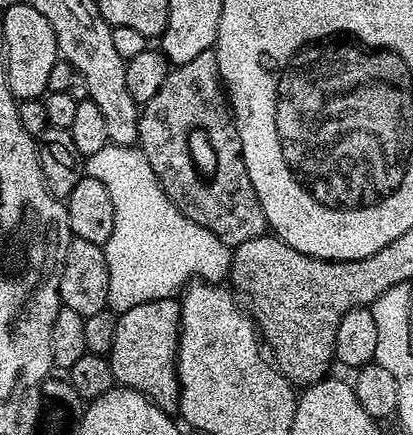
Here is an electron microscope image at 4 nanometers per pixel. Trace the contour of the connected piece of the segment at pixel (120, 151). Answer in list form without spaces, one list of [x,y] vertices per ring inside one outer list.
[[[109,143],[101,147],[101,151],[86,158],[85,173],[86,176],[105,183],[109,191],[109,199],[113,199],[113,235],[109,235],[103,250],[105,259],[109,263],[107,304],[115,310],[116,314],[125,312],[129,307],[137,307],[141,303],[175,297],[192,279],[219,283],[230,274],[232,250],[221,238],[213,235],[213,231],[193,223],[193,219],[186,217],[168,199],[167,192],[161,187],[153,167],[149,167],[147,156],[142,149]]]

